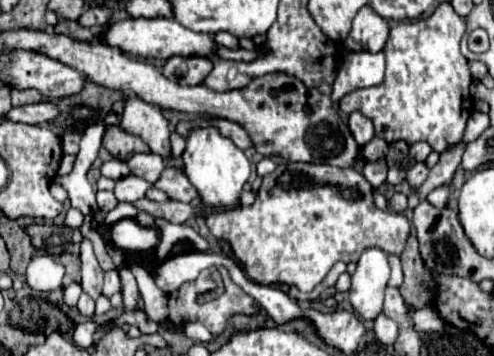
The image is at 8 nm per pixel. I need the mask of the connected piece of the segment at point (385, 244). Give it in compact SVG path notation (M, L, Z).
M283 162L263 178L251 206L231 208L229 212L225 208L195 208L175 200L153 202L147 198L137 200L135 206L173 224L185 224L187 216L205 216L211 234L231 244L235 258L253 282L293 284L301 292L311 292L335 262L357 262L367 246L379 246L387 254L401 256L411 234L411 222L403 214L383 212L375 206L373 186L361 172L329 164Z

